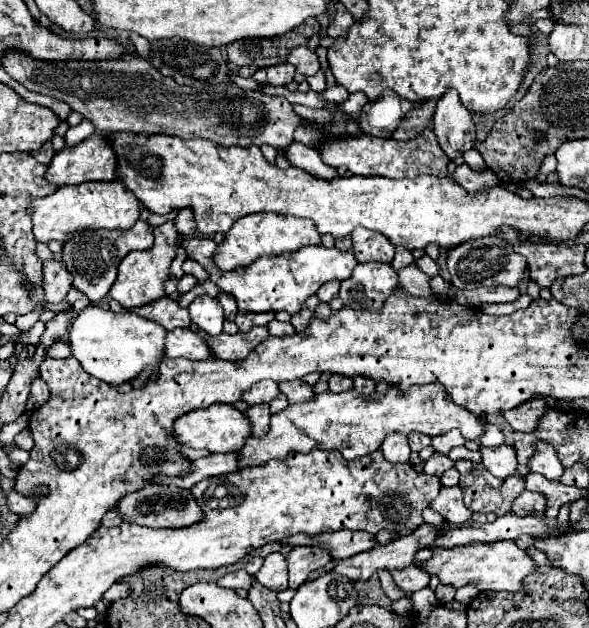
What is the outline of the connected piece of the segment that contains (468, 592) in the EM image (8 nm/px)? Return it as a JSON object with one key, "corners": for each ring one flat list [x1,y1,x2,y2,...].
{"corners":[[466,585,457,589,454,599,460,603,466,604,475,597,477,597,477,588,474,585]]}

